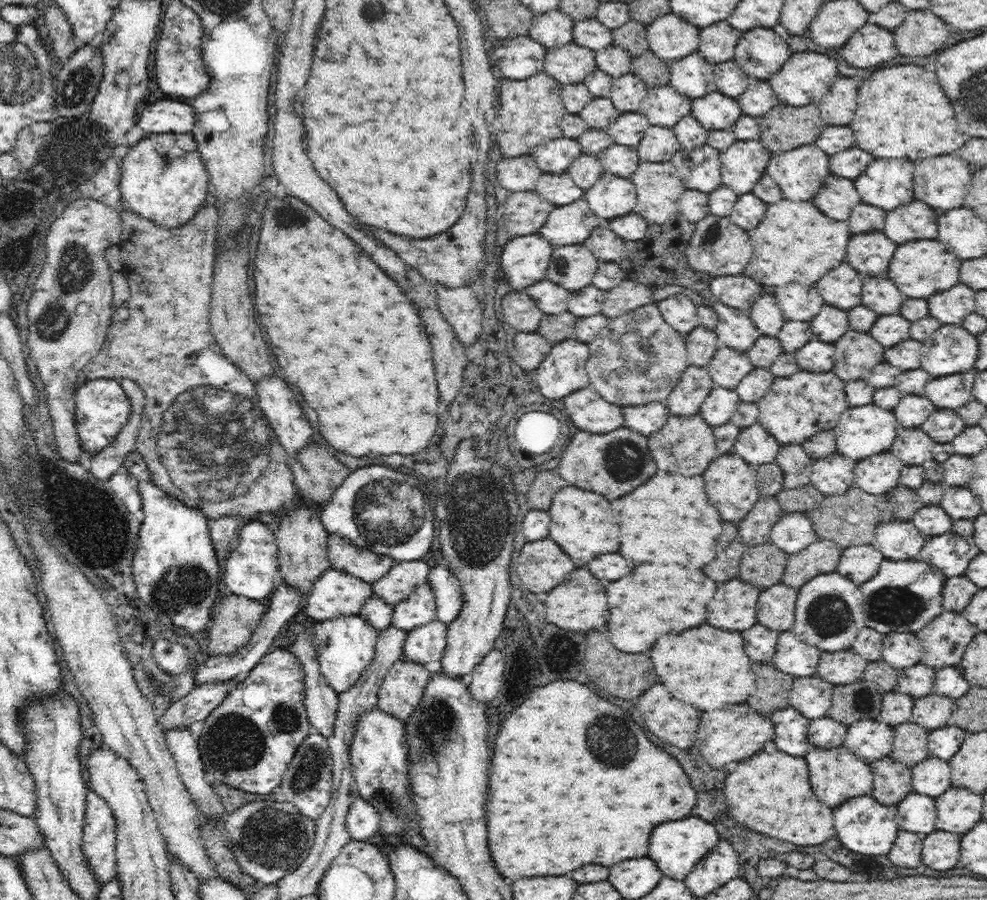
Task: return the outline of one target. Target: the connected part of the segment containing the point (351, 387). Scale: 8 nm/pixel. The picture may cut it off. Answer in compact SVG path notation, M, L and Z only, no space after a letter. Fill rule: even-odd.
M288 195L271 199L263 212L258 266L254 272L258 280L256 308L286 382L298 386L310 408L316 410L324 438L340 452L352 456L398 452L406 456L424 450L438 424L438 386L430 342L428 336L424 336L426 330L416 308L400 286L386 276L352 238L322 220L316 210ZM276 218L292 218L292 232L290 228L286 230L286 226L276 226Z

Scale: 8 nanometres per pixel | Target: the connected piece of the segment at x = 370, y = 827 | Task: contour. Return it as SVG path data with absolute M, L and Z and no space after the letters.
M361 796L354 800L345 819L348 833L354 840L367 841L380 828L378 811Z

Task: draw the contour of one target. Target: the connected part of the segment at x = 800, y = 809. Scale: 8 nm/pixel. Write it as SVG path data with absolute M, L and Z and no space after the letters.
M758 752L740 762L726 778L724 794L728 812L748 828L788 840L798 846L816 846L836 836L832 822L832 808L826 808L814 796L808 782L808 768L804 756L790 756L786 752Z

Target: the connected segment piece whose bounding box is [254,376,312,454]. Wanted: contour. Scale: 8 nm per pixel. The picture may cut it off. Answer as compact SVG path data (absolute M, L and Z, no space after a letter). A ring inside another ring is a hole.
M262 378L254 383L258 404L288 454L300 452L312 438L312 428L302 414L296 396L280 378Z

